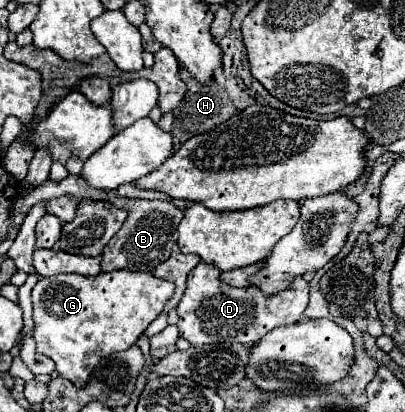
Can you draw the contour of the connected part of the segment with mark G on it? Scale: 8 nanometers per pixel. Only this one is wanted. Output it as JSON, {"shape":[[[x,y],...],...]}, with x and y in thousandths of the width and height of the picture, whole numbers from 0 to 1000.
{"shape":[[[254,660],[244,670],[195,670],[195,665],[141,665],[101,675],[77,718],[81,718],[81,777],[86,777],[86,830],[91,854],[111,859],[136,879],[146,913],[180,927],[190,942],[215,937],[225,903],[240,893],[240,879],[279,854],[323,845],[358,796],[398,762],[407,733],[427,718],[427,684],[383,675],[373,660]]]}

